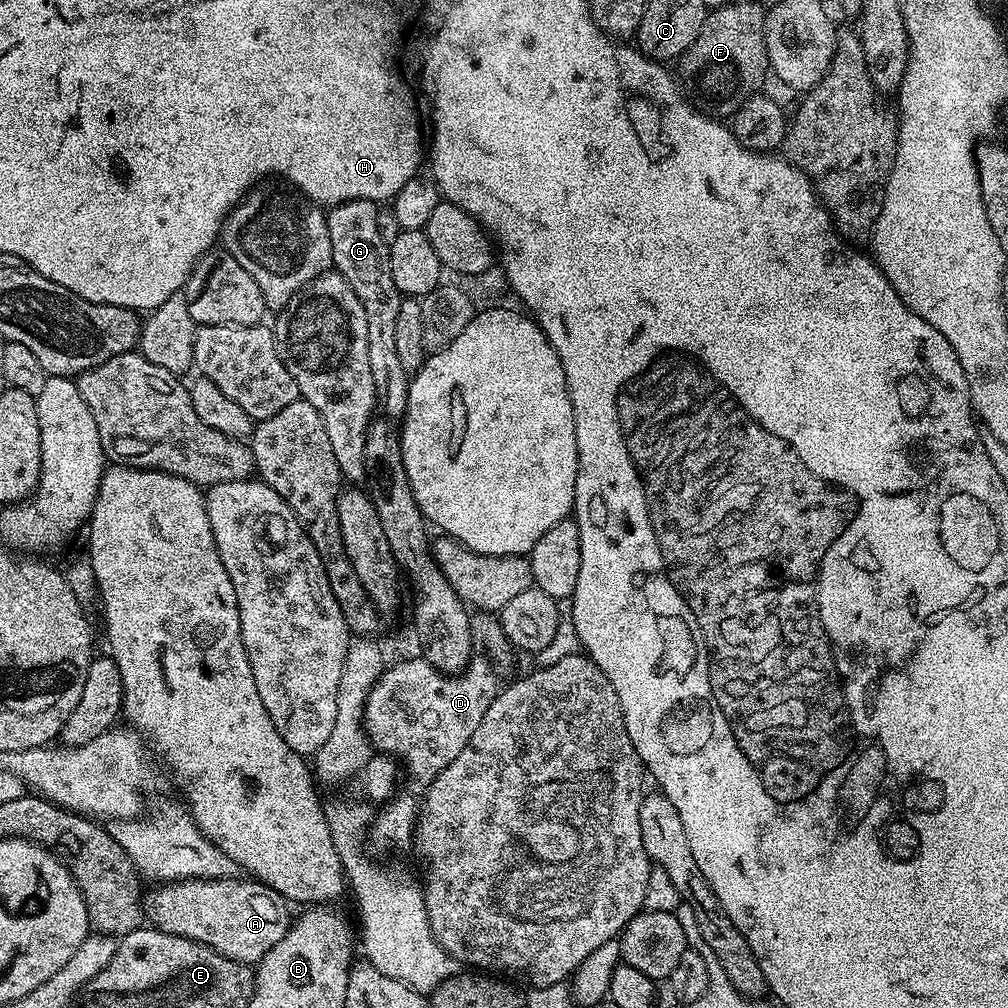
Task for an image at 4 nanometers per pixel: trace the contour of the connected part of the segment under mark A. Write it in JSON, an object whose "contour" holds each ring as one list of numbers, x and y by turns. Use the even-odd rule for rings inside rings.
{"contour":[[225,878,223,880,174,880,161,883,152,893,147,893,143,905,147,923,151,927,162,930,166,934,174,934,182,938,190,938,194,942,204,944,210,950,222,954,239,964,255,966,261,958,287,934,290,927,288,908,290,902,282,894,278,894,270,886,261,884,255,878]]}

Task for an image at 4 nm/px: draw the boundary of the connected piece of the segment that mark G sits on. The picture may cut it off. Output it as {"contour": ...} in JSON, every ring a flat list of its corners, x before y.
{"contour":[[347,200,345,204,337,204,327,209,328,229,330,230,330,246,332,247,332,268,342,274,350,282,354,294,358,294,358,302,362,302,362,310,366,310,366,346,370,353,370,374,374,377,374,390,378,408,385,417,403,417,408,397,408,381,410,374,398,358,398,345,394,343,400,301,402,299,398,286,394,286,394,278,390,274,389,245,382,242,382,234,378,234,378,214,381,209,374,200]]}

